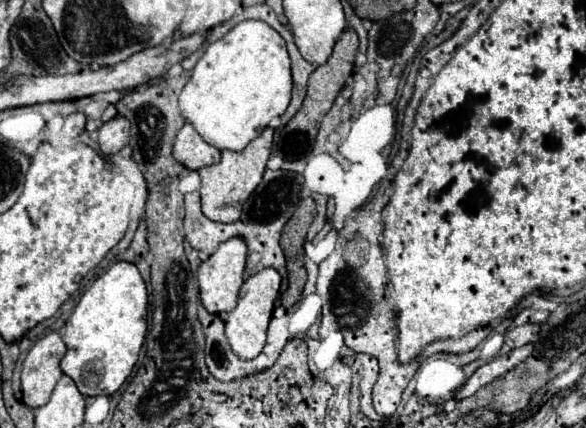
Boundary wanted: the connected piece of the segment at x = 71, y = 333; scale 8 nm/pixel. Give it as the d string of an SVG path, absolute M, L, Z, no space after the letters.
M125 261L111 265L79 299L65 325L67 353L61 359L61 371L75 381L85 397L111 395L130 377L147 334L148 300L137 267Z

